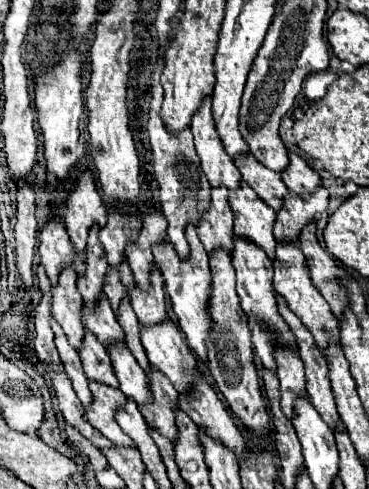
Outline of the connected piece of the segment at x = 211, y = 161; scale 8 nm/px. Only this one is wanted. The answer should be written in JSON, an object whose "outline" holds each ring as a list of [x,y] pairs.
{"outline":[[[205,98],[205,106],[201,106],[191,122],[191,132],[195,136],[195,150],[201,160],[201,168],[213,188],[227,186],[229,190],[237,190],[241,186],[241,174],[235,168],[233,160],[223,150],[223,144],[217,136],[213,118],[211,118],[211,100]]]}

